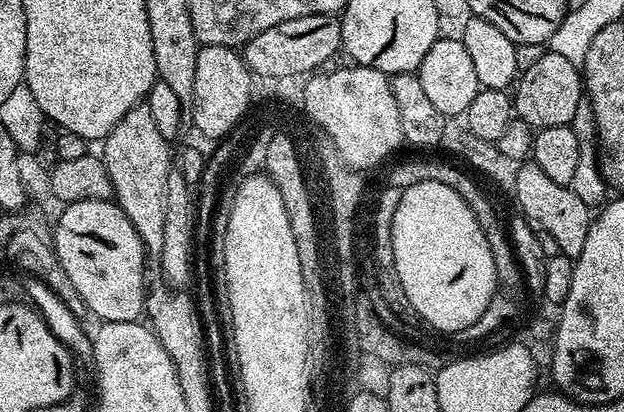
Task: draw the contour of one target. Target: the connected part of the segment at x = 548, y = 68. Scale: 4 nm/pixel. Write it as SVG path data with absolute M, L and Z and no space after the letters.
M540 53L527 71L518 75L513 86L513 114L535 130L569 126L580 102L585 99L585 83L580 67L569 64L565 56Z

